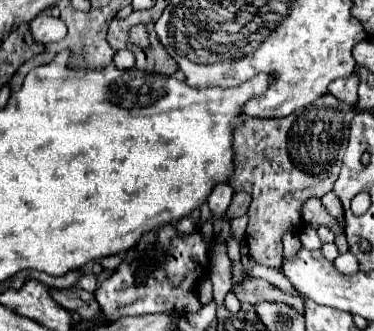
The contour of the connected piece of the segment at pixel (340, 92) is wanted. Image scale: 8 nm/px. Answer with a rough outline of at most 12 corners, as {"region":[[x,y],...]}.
{"region":[[358,75],[332,81],[328,93],[356,105]]}

